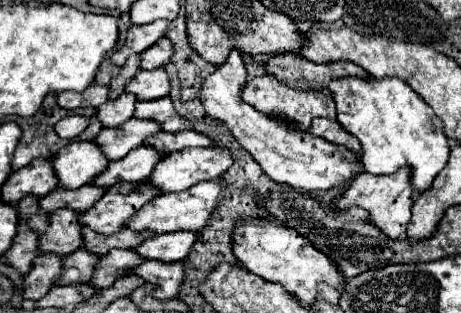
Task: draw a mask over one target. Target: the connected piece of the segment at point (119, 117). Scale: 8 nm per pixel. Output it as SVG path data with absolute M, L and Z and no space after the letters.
M121 93L117 99L103 103L103 107L97 107L95 117L99 119L99 123L103 123L103 127L117 127L133 117L135 103L135 95Z

